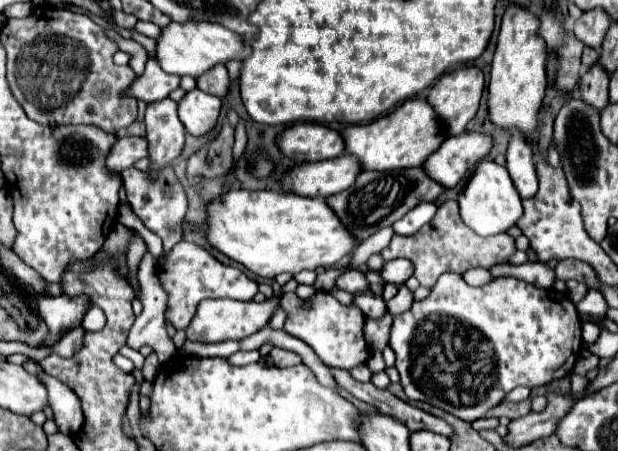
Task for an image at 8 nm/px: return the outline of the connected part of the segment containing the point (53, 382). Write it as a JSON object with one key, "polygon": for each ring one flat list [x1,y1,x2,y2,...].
{"polygon":[[37,375,37,377,40,377,48,387,48,399,54,411,54,421,58,423,60,431,76,435,84,423,82,405,80,405,78,395,68,385,64,385,62,381,50,375]]}

